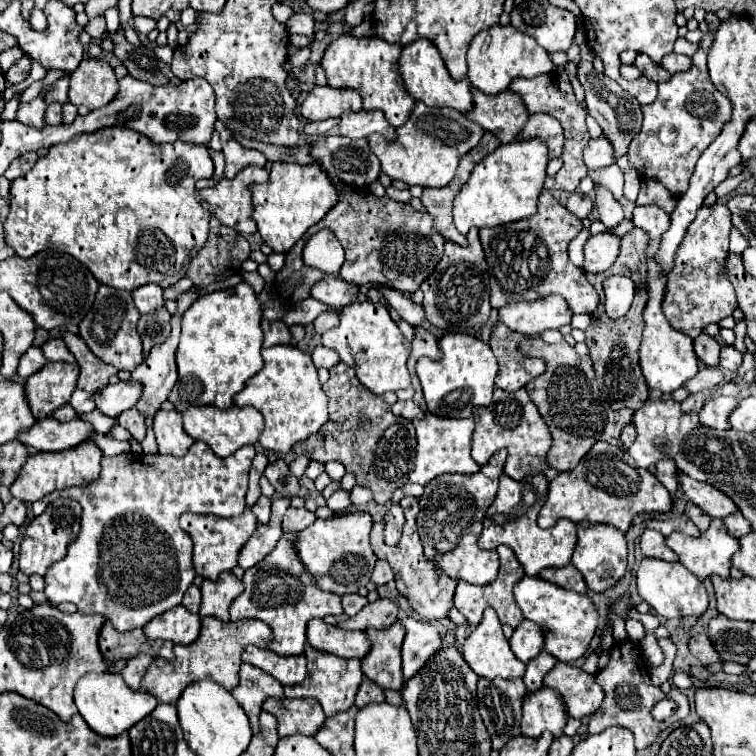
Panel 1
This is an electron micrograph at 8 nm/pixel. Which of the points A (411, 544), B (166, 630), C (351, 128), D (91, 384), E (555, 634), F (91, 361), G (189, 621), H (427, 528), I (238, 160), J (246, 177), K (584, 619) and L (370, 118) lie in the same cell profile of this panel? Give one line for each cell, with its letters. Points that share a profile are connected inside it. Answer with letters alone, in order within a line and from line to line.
A
B G
C L
D F
E K
H
I
J

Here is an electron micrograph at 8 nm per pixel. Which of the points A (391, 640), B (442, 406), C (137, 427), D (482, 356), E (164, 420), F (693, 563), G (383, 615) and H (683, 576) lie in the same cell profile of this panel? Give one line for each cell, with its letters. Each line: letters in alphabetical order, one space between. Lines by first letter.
A
B D
C
E
F
G
H

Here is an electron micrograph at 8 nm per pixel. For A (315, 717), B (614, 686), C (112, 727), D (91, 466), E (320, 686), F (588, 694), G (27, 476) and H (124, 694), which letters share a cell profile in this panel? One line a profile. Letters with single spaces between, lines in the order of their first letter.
A
B
C H
D G
E
F

